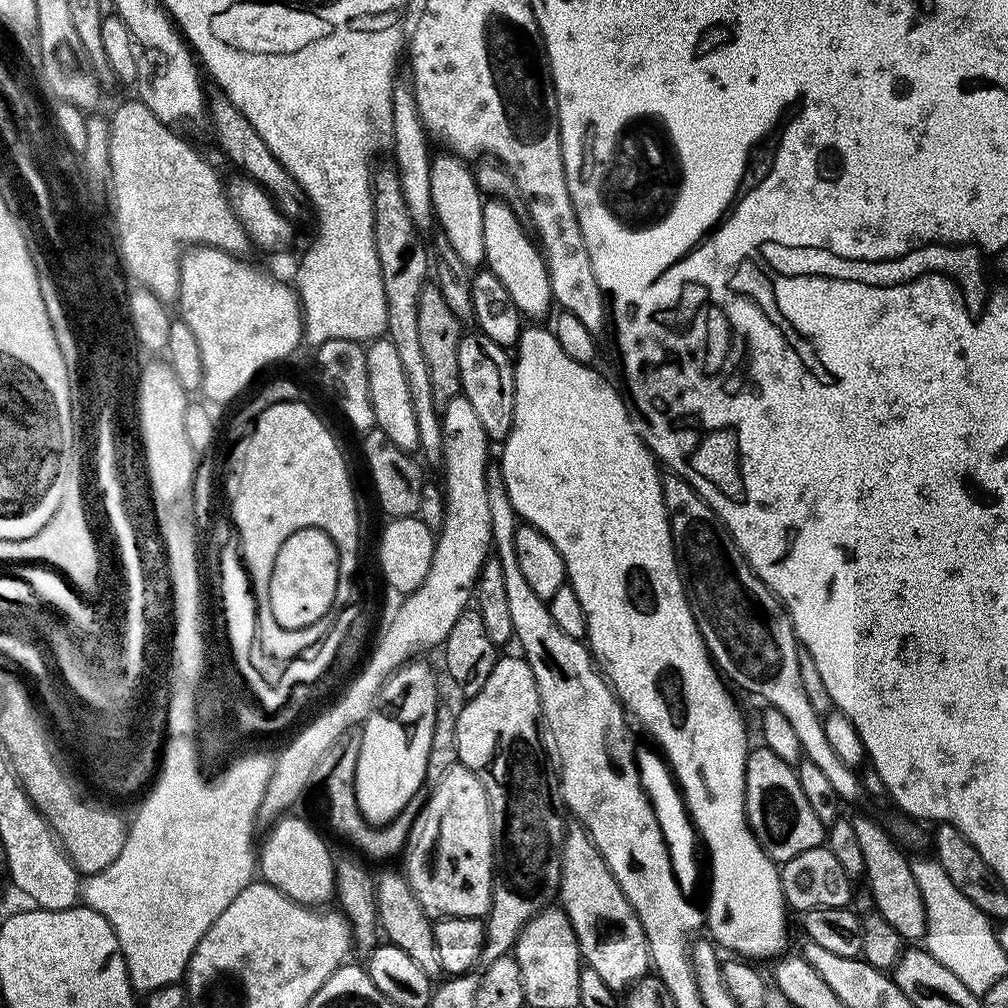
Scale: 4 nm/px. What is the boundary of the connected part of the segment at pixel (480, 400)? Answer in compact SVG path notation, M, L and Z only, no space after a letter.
M479 330L461 335L458 346L458 370L460 371L460 391L474 406L478 413L478 419L482 421L482 430L486 430L489 441L502 442L510 434L514 426L514 406L516 405L516 374L514 371L514 360L509 349L498 346L498 342L490 342Z

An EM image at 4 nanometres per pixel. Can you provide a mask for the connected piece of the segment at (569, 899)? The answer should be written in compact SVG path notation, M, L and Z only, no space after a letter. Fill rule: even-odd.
M579 826L569 827L564 834L564 845L560 851L558 904L568 915L578 938L583 963L593 968L613 992L623 993L649 975L648 943L636 911L630 906L626 894L622 894L598 846L594 846L586 829Z

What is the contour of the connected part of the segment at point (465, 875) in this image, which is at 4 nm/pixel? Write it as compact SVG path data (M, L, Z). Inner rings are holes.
M458 762L454 766L450 766L450 770L446 770L446 774L442 774L442 778L438 783L431 785L430 791L432 793L428 796L428 804L421 806L420 813L417 814L416 821L413 822L412 829L408 832L408 868L406 867L406 875L410 886L425 912L431 914L433 917L487 917L488 908L492 905L492 817L494 815L494 805L492 801L486 798L486 786L482 786L478 774L474 774L465 764Z

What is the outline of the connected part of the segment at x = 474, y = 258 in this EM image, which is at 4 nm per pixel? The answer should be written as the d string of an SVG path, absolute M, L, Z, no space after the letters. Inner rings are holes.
M438 154L431 157L430 192L433 196L433 210L438 221L439 231L450 238L450 246L458 258L469 266L483 265L484 243L482 242L482 210L484 200L480 187L476 185L476 178L471 167L468 168L463 159L455 154Z

